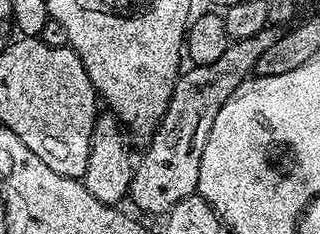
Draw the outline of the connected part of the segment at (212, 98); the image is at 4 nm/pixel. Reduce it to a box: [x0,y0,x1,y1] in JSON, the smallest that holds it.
[129,27,280,215]

